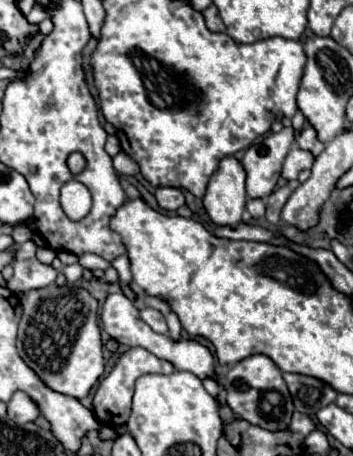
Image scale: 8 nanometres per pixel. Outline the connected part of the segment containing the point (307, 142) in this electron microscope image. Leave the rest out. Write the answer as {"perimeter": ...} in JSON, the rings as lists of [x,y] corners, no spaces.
{"perimeter":[[[308,125],[308,127],[302,129],[302,133],[298,135],[298,145],[300,145],[302,149],[312,151],[314,155],[320,155],[322,149],[324,149],[324,143],[318,141],[318,137],[316,137],[316,129],[314,129],[312,125]]]}

